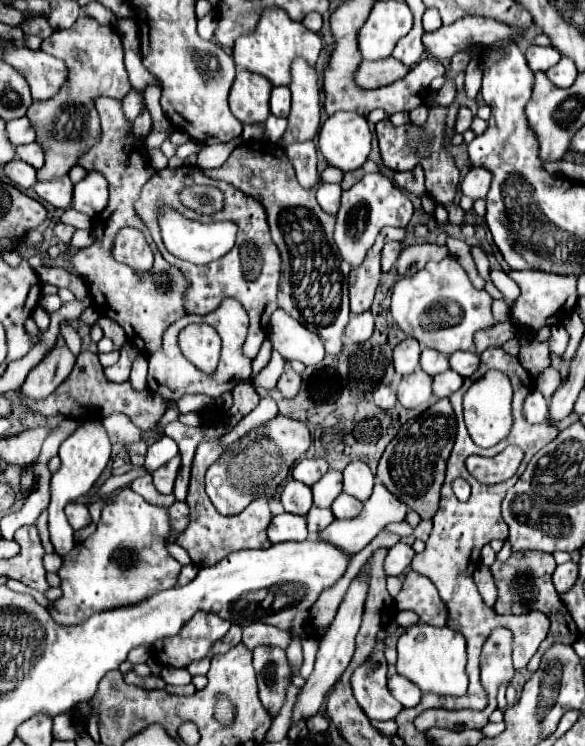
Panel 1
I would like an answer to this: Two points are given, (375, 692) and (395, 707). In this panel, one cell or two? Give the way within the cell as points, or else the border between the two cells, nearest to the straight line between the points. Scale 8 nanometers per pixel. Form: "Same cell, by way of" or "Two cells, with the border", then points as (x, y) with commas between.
Same cell, by way of (386, 697)

